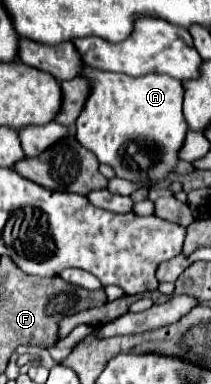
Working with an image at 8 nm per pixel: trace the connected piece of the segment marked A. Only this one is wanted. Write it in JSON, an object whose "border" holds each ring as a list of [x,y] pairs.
{"border":[[[87,67],[83,77],[91,79],[91,95],[75,123],[77,127],[77,141],[95,153],[99,163],[109,165],[117,177],[133,181],[133,183],[145,183],[149,189],[157,187],[179,163],[179,149],[185,143],[187,135],[187,125],[183,119],[183,83],[169,77],[169,75],[159,75],[151,73],[147,77],[129,77],[123,73],[105,73]]]}

